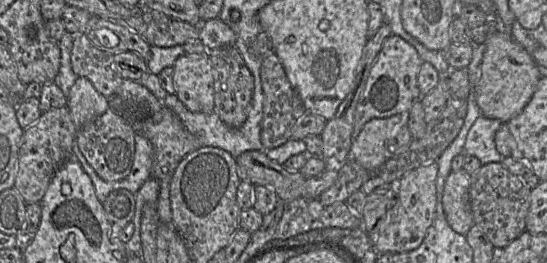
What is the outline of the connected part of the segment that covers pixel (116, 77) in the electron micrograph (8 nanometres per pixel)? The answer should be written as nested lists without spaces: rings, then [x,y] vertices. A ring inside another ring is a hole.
[[[85,33],[74,35],[71,66],[77,77],[85,77],[103,96],[111,98],[122,85],[123,78],[116,72],[114,55],[95,47]]]

